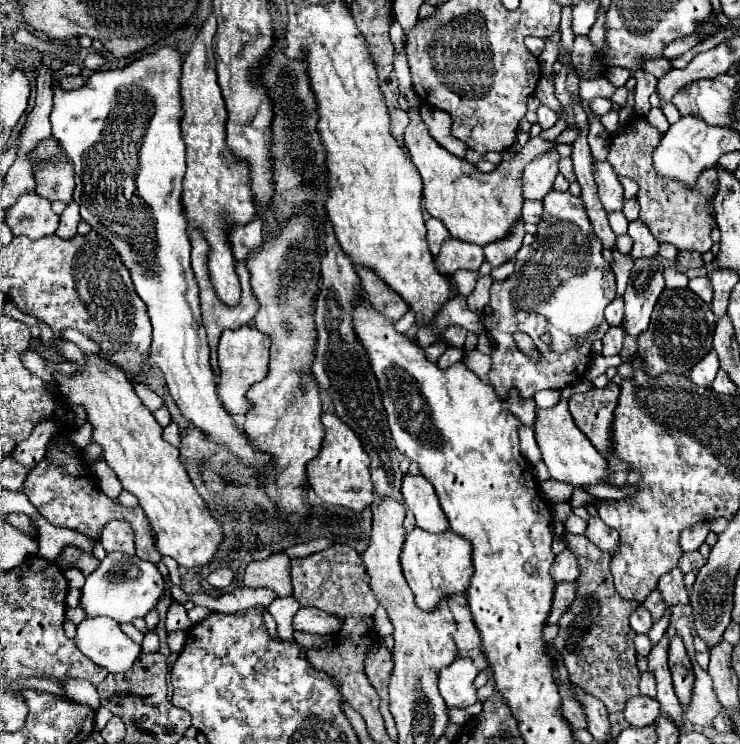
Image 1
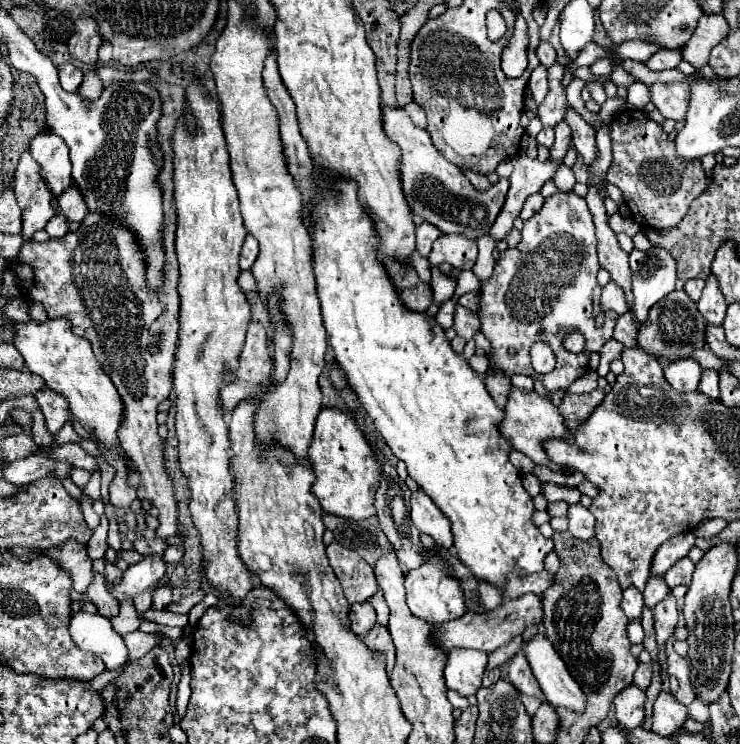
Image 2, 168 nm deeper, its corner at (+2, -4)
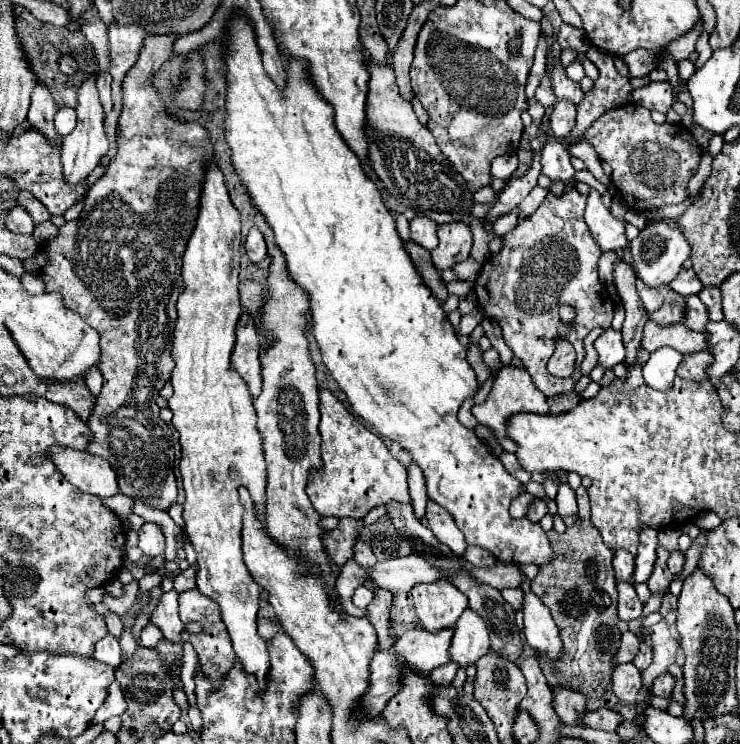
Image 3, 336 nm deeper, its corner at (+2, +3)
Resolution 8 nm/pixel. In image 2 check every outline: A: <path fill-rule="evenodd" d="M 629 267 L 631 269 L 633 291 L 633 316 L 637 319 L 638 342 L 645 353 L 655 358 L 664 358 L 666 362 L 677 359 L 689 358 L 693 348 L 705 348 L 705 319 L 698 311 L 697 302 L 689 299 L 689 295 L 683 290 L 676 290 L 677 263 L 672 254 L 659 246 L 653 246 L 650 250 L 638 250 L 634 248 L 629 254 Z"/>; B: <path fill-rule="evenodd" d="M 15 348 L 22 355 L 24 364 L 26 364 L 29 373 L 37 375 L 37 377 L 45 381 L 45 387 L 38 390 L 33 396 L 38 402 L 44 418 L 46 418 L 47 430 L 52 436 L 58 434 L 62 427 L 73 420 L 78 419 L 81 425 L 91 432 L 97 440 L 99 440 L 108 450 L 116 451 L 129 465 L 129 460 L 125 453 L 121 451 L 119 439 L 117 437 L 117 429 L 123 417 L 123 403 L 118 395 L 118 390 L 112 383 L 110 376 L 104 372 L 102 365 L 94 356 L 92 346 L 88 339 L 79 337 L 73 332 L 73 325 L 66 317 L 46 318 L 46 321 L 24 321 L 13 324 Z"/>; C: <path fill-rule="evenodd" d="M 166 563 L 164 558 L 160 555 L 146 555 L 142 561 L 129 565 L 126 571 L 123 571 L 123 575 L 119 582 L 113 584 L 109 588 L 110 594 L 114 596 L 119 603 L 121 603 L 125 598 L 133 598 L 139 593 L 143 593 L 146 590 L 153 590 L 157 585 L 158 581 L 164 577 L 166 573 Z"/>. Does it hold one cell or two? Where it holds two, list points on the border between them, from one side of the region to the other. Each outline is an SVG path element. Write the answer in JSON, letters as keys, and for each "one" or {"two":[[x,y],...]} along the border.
{"A":{"two":[[675,290],[660,298],[648,310],[647,316],[637,324]]},"B":{"two":[[45,386],[47,385],[59,392],[67,400],[69,411],[73,417]]},"C":"one"}

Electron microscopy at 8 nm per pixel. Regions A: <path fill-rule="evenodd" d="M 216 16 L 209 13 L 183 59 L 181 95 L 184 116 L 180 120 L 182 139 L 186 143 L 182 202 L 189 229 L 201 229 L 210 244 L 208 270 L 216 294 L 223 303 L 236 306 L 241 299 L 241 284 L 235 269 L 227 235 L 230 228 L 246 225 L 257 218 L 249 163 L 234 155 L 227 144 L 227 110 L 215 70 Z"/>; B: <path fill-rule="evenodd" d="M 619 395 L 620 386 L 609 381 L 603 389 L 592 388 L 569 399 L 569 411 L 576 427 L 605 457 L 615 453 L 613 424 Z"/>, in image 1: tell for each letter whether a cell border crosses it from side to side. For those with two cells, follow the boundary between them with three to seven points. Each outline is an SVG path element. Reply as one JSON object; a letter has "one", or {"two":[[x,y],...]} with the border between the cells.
{"A":"one","B":"one"}

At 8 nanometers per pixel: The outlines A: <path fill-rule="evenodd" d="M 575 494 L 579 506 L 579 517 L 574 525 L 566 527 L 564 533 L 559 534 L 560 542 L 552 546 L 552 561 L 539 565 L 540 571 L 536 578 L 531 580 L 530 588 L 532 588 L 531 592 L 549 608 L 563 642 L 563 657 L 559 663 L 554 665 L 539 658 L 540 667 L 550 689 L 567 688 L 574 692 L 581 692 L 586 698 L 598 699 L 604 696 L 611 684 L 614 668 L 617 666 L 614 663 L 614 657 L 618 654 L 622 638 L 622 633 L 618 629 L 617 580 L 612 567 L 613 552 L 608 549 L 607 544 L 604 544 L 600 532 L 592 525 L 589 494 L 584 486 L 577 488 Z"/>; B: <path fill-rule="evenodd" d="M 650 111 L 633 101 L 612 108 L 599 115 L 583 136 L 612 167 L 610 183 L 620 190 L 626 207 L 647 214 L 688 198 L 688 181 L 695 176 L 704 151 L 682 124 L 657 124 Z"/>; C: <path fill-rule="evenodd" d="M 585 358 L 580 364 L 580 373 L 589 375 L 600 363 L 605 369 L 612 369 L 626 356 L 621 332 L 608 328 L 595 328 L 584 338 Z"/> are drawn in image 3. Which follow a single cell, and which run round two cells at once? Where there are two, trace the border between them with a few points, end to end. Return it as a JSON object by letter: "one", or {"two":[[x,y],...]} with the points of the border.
{"A":"one","B":"one","C":{"two":[[604,330],[593,342],[598,362]]}}

